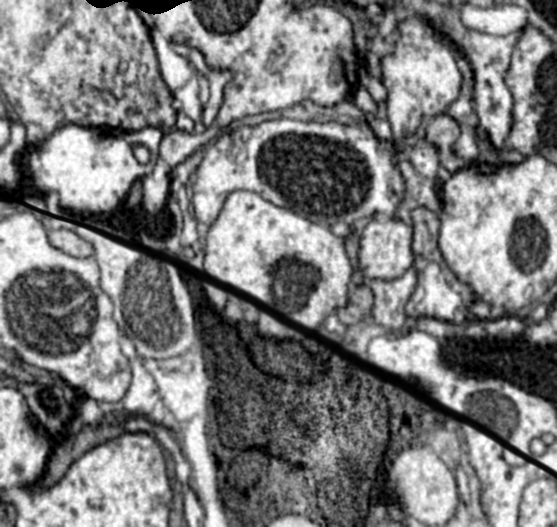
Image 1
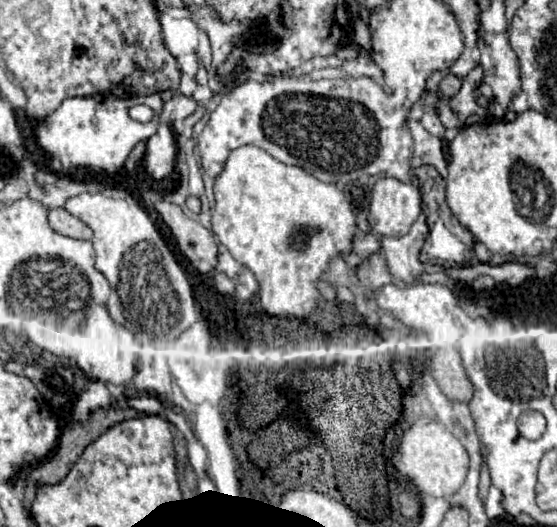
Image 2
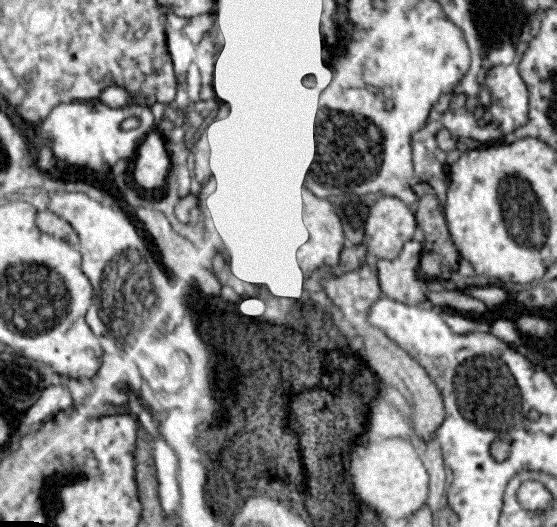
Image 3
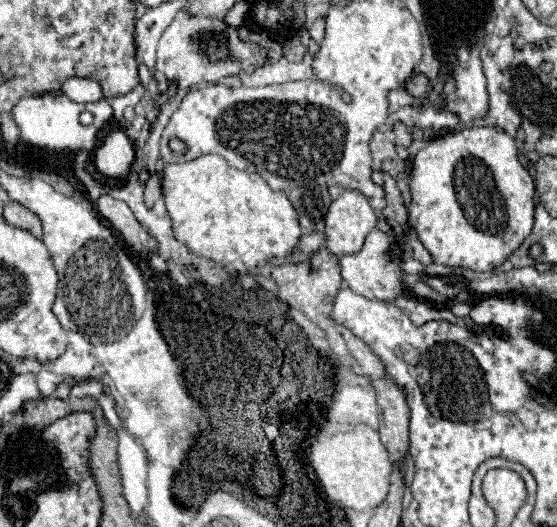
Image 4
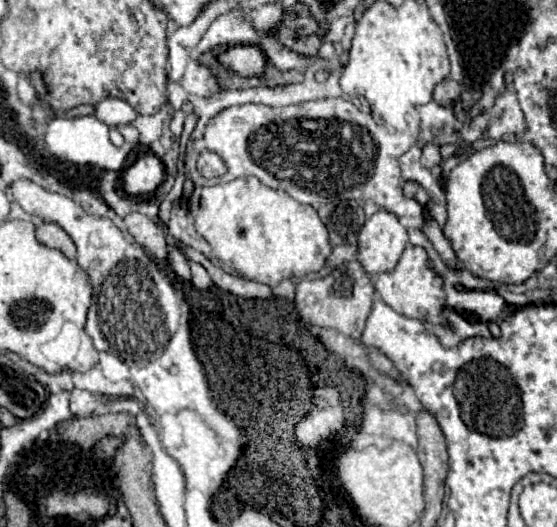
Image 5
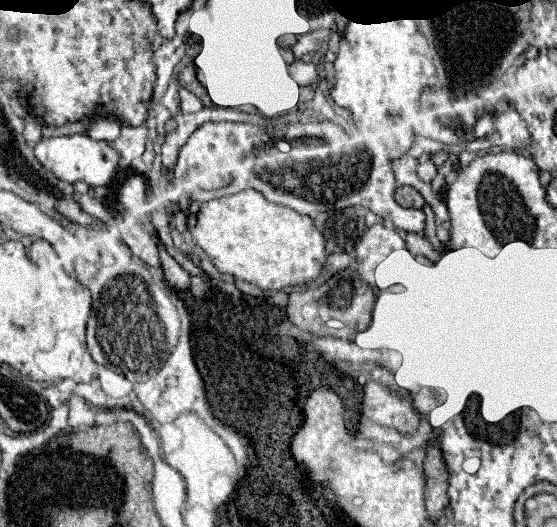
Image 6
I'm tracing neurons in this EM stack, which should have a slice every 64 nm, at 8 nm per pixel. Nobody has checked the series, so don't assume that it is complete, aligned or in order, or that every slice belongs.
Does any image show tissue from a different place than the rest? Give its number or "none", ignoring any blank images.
none

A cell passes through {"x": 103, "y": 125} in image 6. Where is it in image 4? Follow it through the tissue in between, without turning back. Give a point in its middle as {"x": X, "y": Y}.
{"x": 80, "y": 90}

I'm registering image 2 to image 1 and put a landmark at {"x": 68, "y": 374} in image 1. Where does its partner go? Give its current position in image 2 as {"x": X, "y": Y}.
{"x": 79, "y": 361}

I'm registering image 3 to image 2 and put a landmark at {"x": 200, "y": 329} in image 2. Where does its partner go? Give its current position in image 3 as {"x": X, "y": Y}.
{"x": 186, "y": 334}

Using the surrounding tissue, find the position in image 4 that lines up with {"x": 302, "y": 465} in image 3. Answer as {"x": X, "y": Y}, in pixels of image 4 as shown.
{"x": 268, "y": 460}

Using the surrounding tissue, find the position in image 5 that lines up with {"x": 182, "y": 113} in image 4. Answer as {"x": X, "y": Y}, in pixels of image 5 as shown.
{"x": 213, "y": 133}

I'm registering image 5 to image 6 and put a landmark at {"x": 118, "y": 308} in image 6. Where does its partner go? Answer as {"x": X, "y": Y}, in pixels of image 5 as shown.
{"x": 119, "y": 293}

